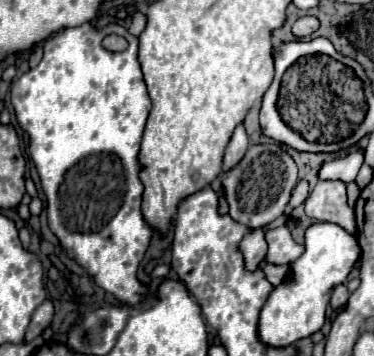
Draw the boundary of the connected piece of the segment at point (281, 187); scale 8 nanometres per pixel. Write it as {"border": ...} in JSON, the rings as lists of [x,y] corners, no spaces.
{"border":[[[253,144],[245,152],[243,160],[227,170],[221,180],[221,194],[229,204],[229,216],[245,226],[251,226],[255,218],[255,228],[267,226],[277,220],[291,196],[291,190],[297,184],[297,164],[279,144]]]}

